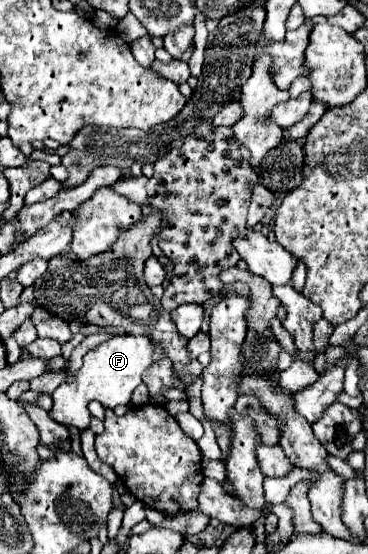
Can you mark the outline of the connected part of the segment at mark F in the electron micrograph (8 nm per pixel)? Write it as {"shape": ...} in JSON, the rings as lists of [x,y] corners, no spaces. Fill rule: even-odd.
{"shape":[[[114,335],[110,341],[98,345],[96,349],[90,349],[84,355],[84,363],[80,371],[72,375],[70,381],[64,381],[54,393],[54,405],[50,409],[52,419],[56,419],[62,425],[74,425],[80,431],[88,427],[90,423],[90,401],[100,401],[104,407],[114,409],[116,405],[128,405],[132,391],[142,383],[142,373],[152,365],[154,355],[158,351],[158,345],[152,341],[152,337],[146,335]]]}

